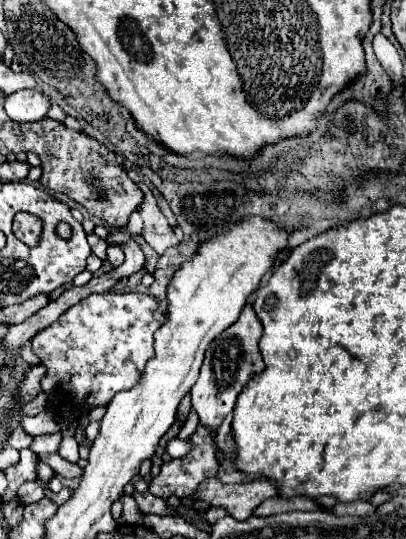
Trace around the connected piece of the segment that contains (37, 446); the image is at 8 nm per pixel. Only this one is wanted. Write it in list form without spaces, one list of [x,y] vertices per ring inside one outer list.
[[[62,433],[43,434],[34,438],[30,450],[36,452],[36,454],[46,454],[46,452],[58,452],[58,446],[60,446],[60,440],[62,440]]]

